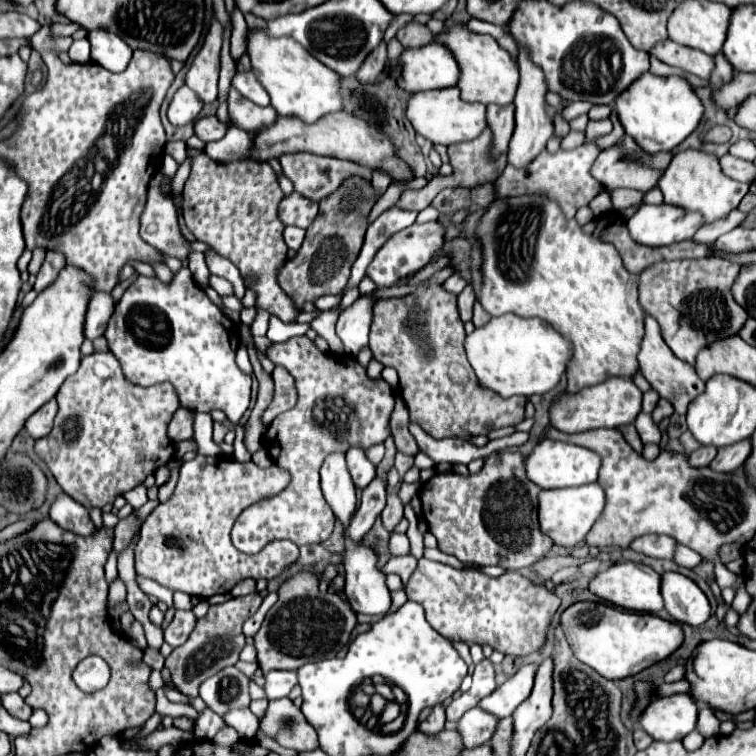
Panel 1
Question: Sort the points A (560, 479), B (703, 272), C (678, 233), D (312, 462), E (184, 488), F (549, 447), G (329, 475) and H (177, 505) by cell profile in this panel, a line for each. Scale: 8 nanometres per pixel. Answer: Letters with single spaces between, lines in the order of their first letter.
A F
B
C
D
E H
G

